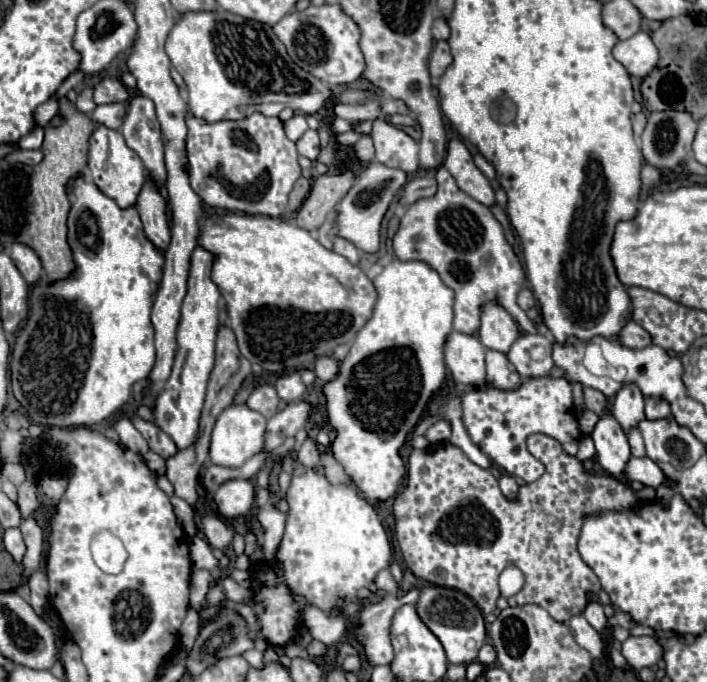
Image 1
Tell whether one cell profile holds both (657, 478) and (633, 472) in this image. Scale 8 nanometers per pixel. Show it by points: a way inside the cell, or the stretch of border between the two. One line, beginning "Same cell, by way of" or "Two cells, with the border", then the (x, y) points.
Same cell, by way of (645, 479)

